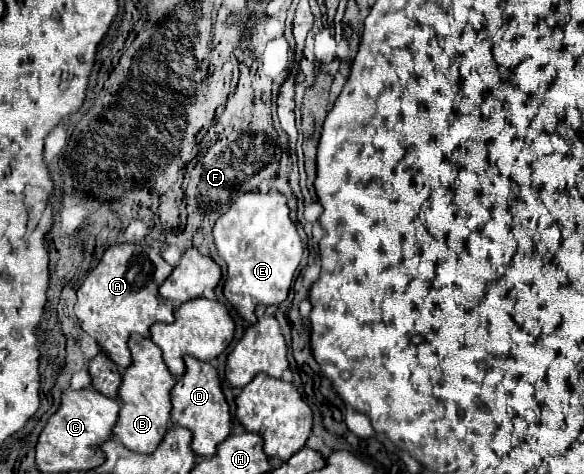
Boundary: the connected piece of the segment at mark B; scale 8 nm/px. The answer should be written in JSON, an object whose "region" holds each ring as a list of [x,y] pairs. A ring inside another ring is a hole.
{"region":[[[131,335],[129,349],[133,357],[133,365],[125,371],[123,383],[119,387],[121,411],[119,419],[113,427],[115,439],[119,439],[127,449],[149,455],[159,447],[163,435],[169,431],[171,421],[171,389],[175,385],[175,377],[169,373],[165,361],[161,359],[161,349],[149,339],[141,335]]]}

